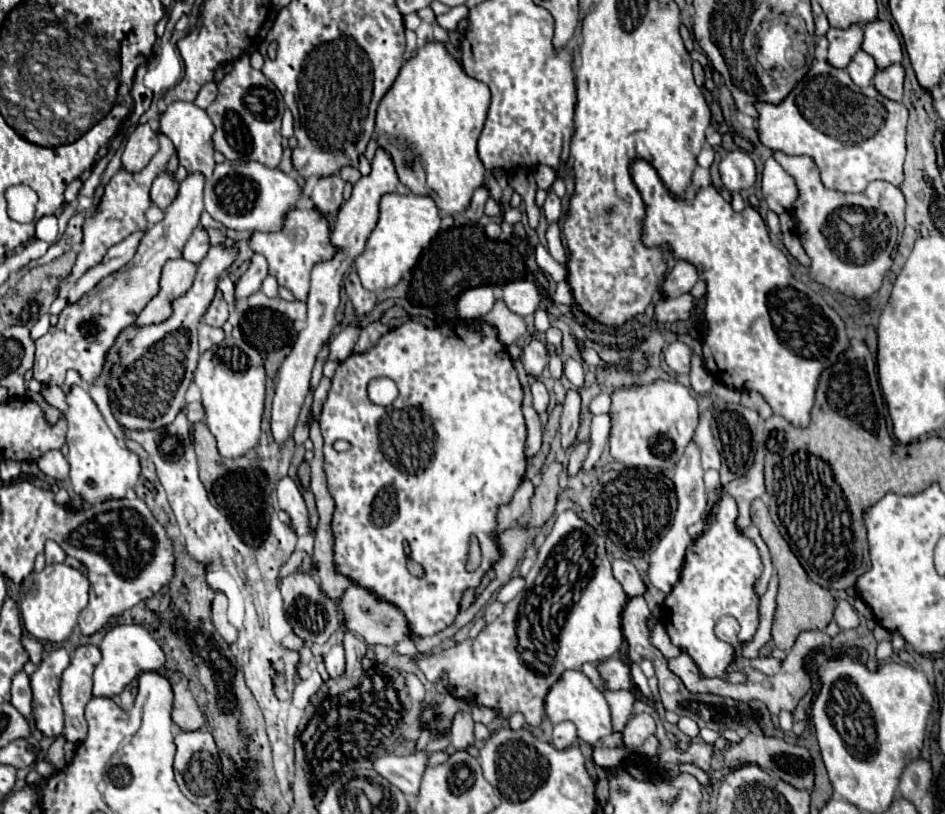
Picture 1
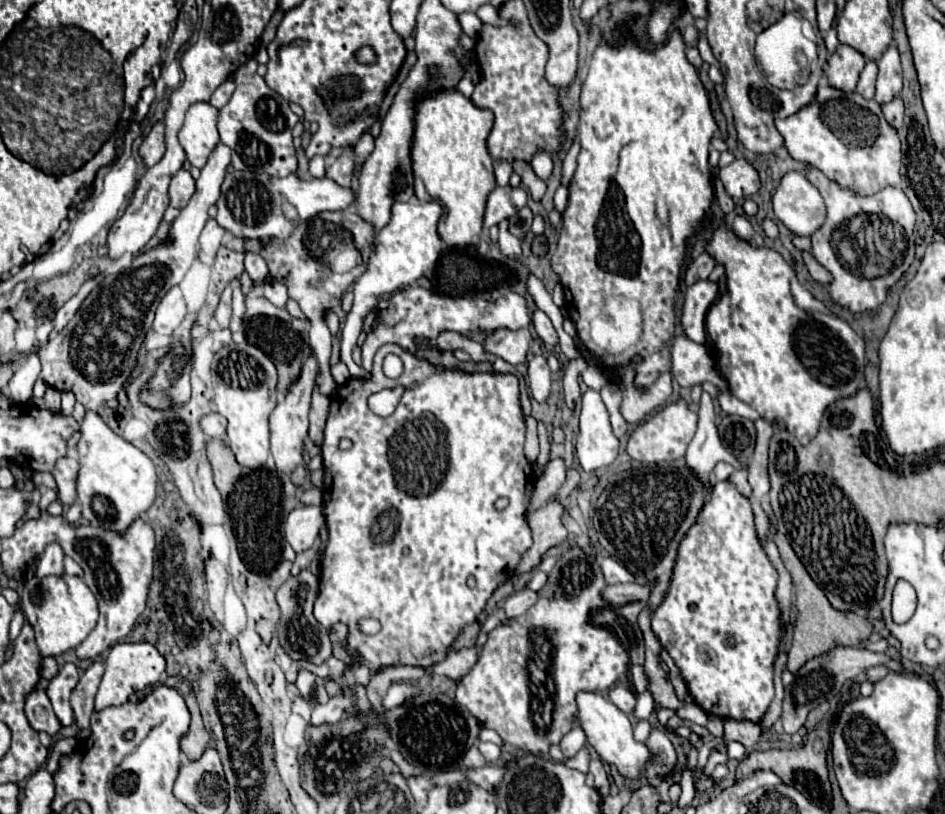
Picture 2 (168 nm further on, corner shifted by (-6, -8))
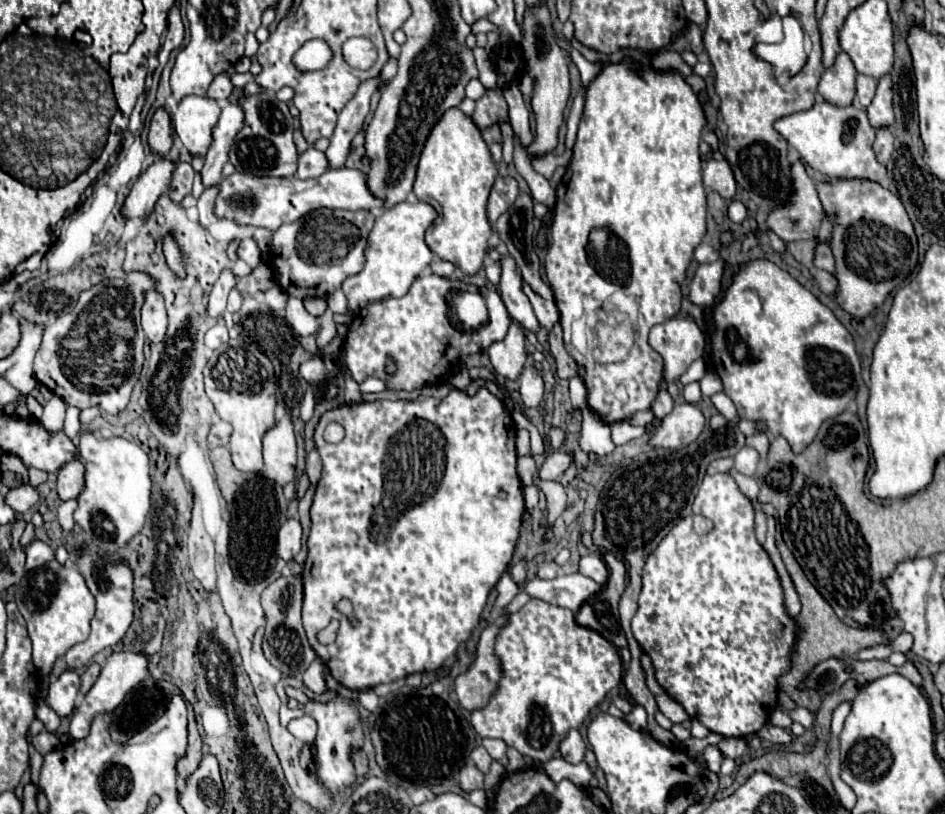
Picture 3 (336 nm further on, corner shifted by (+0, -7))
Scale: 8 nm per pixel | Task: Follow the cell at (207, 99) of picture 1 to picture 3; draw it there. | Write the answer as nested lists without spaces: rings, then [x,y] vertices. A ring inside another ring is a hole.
[[[220,73],[214,77],[214,81],[210,83],[208,87],[208,97],[210,99],[216,99],[220,103],[224,103],[228,99],[228,95],[232,93],[232,81],[230,81],[230,75],[228,73]]]

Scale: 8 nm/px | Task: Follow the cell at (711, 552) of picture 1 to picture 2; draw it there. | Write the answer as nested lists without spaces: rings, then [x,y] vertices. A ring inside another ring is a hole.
[[[730,480],[716,482],[710,500],[702,506],[694,526],[690,526],[686,538],[680,542],[670,588],[652,612],[652,632],[678,666],[692,700],[706,714],[754,724],[766,714],[774,698],[774,660],[784,632],[780,606],[774,596],[776,582],[778,572],[758,542],[748,498],[744,498]],[[728,638],[734,638],[734,644],[724,644]]]

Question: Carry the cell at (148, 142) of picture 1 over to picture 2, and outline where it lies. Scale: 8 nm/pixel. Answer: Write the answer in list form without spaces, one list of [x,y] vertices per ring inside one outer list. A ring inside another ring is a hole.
[[[156,122],[150,130],[150,134],[144,138],[142,146],[140,146],[140,156],[144,160],[144,164],[150,168],[156,162],[162,160],[166,152],[166,142],[164,142],[164,122]]]

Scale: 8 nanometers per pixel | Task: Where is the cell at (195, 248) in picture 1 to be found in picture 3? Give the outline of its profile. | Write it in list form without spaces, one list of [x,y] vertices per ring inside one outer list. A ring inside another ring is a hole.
[[[212,187],[212,189],[204,189],[202,197],[198,199],[198,211],[200,211],[200,225],[204,229],[210,227],[210,221],[216,221],[216,215],[214,215],[214,199],[218,195],[218,187]]]

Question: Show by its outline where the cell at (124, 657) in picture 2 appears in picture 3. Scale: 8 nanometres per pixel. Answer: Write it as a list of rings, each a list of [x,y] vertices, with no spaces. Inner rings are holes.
[[[134,651],[112,653],[106,659],[106,665],[100,671],[100,677],[96,679],[96,683],[92,685],[92,689],[80,699],[80,705],[76,707],[76,711],[72,715],[72,721],[70,721],[70,735],[72,735],[72,739],[84,739],[84,737],[88,737],[92,717],[96,713],[110,713],[110,711],[114,711],[124,701],[124,697],[136,685],[140,685],[148,675],[150,675],[148,673],[148,657],[144,653],[134,653]]]

